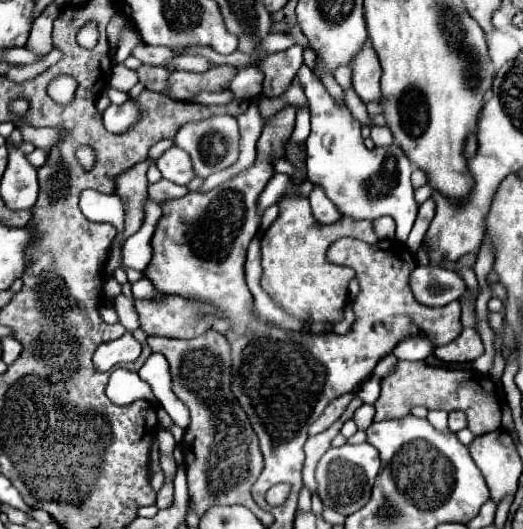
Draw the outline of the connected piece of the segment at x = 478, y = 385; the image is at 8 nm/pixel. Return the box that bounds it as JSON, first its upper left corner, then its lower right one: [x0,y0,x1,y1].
[375,362,501,436]

